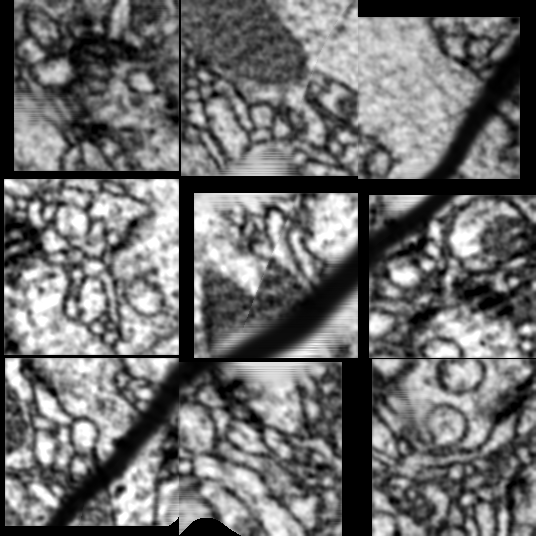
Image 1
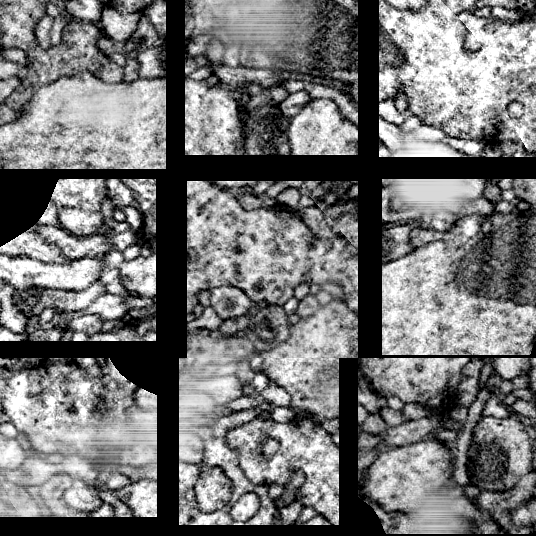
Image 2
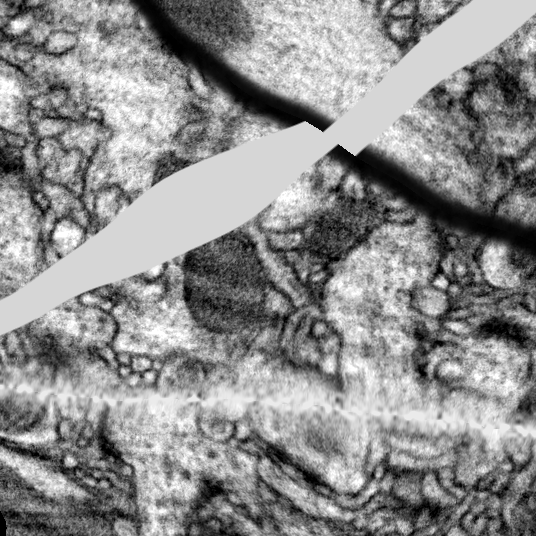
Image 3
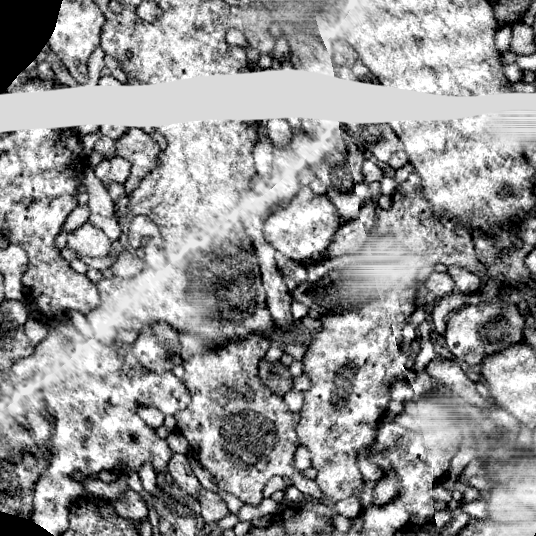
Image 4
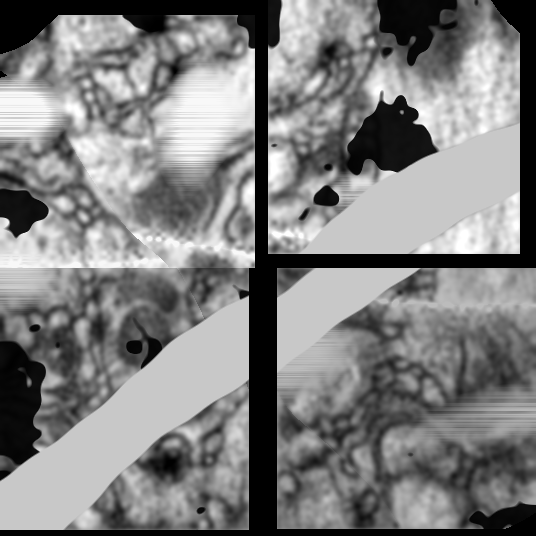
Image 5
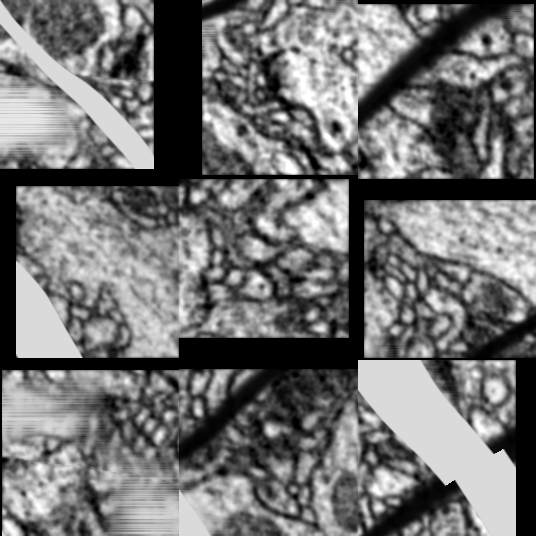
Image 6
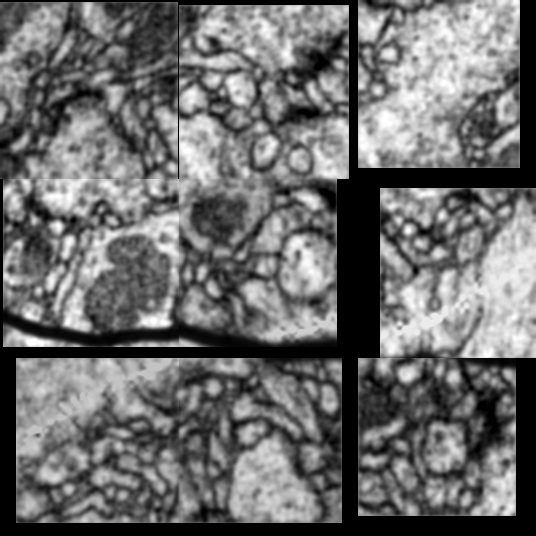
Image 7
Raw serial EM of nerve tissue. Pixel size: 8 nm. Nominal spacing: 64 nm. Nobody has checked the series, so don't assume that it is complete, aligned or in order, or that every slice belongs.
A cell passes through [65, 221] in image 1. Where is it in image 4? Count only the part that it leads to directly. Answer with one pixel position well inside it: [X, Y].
[105, 147]

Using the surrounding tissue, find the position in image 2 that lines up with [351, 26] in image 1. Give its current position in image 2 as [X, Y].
[430, 306]

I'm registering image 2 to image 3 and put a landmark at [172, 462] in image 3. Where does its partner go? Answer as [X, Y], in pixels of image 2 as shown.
[221, 243]

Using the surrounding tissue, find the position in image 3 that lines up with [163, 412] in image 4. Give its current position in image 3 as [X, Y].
[231, 422]

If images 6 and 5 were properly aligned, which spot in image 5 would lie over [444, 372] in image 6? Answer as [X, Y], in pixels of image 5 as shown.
[182, 62]

